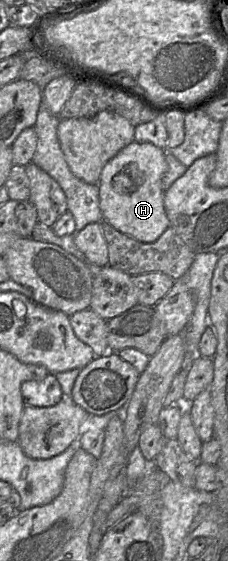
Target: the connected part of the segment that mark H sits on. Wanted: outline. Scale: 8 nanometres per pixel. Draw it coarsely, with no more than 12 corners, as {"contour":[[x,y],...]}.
{"contour":[[132,141],[103,167],[102,218],[140,242],[169,227],[166,150]]}

